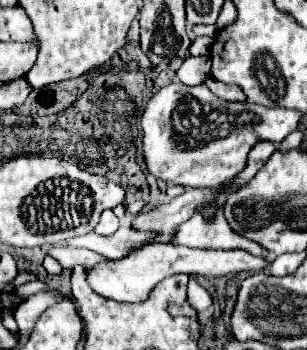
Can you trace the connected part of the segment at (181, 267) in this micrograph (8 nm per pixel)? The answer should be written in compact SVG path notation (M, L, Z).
M146 245L140 251L110 263L100 263L88 271L88 283L100 295L106 295L116 301L144 301L150 289L162 281L164 277L186 273L186 275L204 275L204 277L218 277L228 273L242 273L242 271L262 271L270 261L262 257L248 255L242 249L234 251L214 251L214 249L188 249L188 247L174 247L174 245Z

